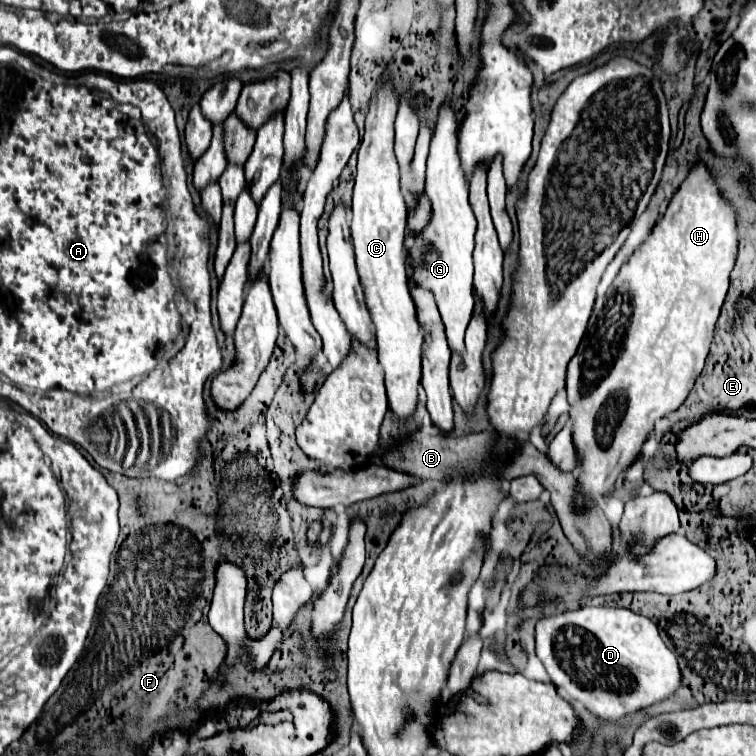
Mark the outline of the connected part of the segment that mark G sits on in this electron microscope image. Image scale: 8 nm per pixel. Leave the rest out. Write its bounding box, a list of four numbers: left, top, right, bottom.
[406,105,476,355]

